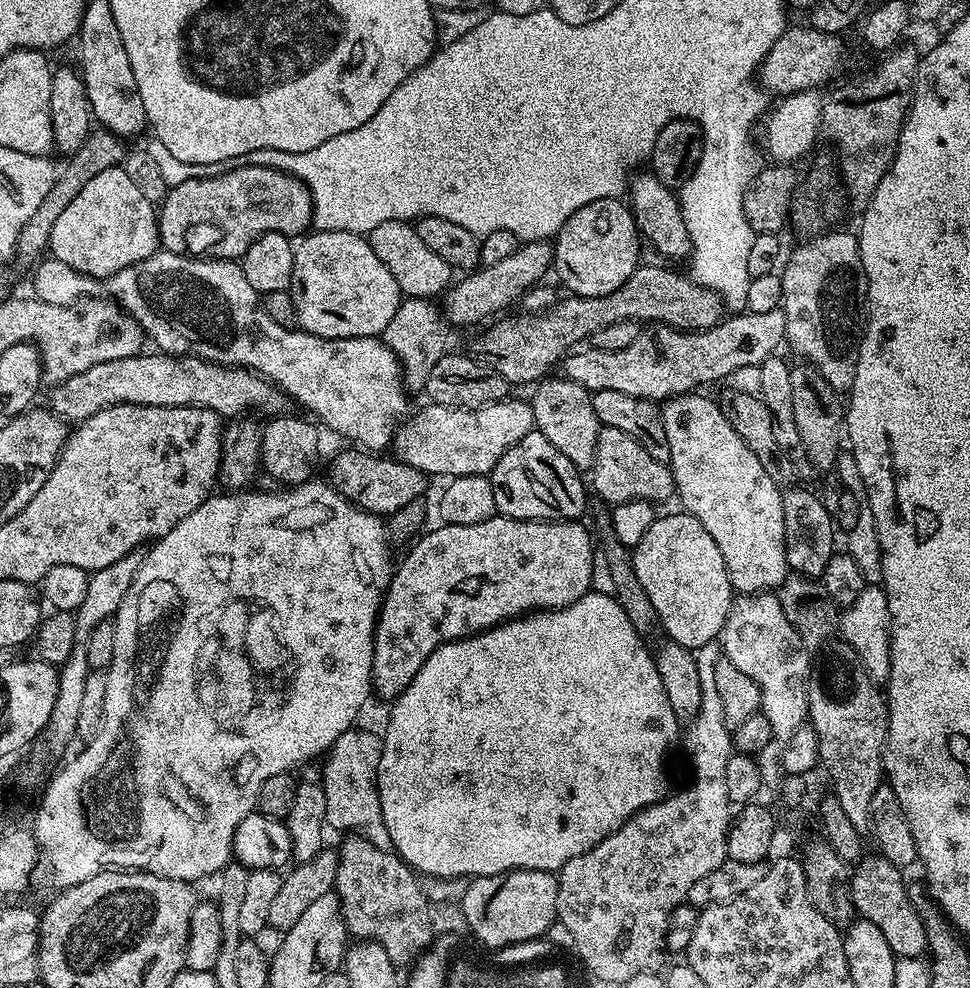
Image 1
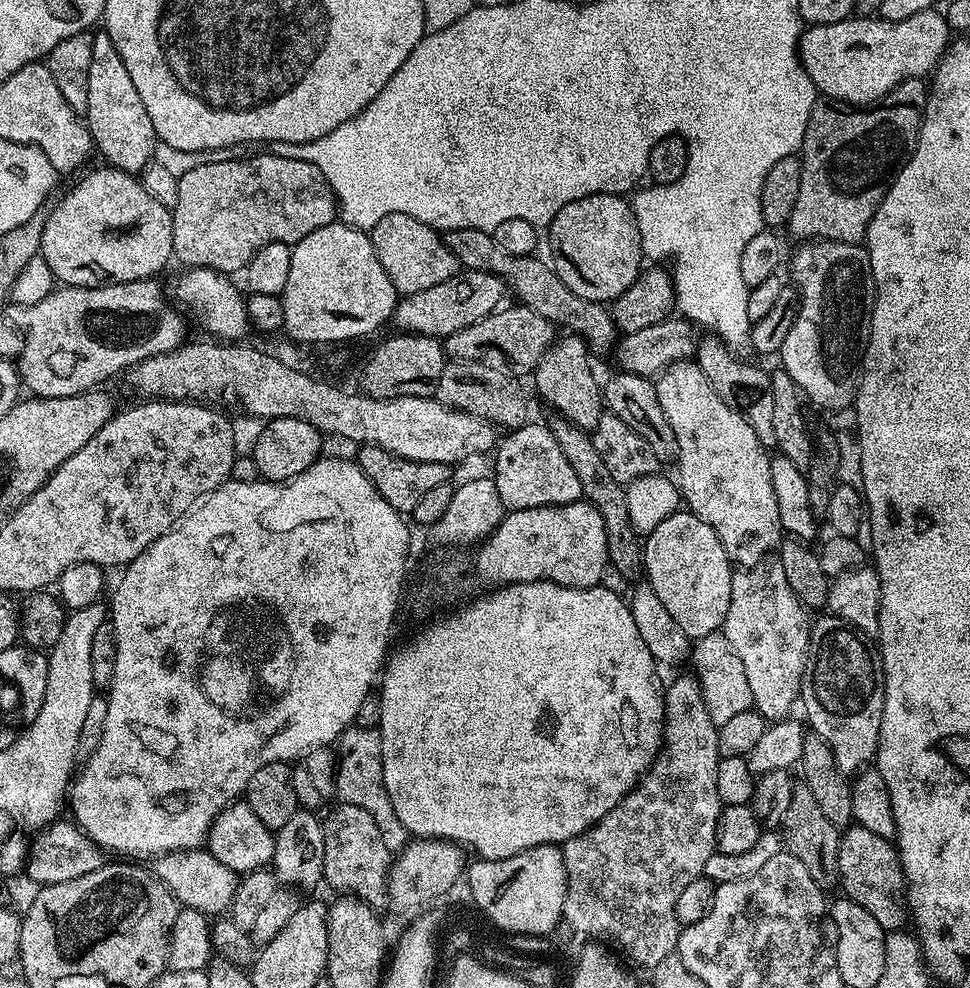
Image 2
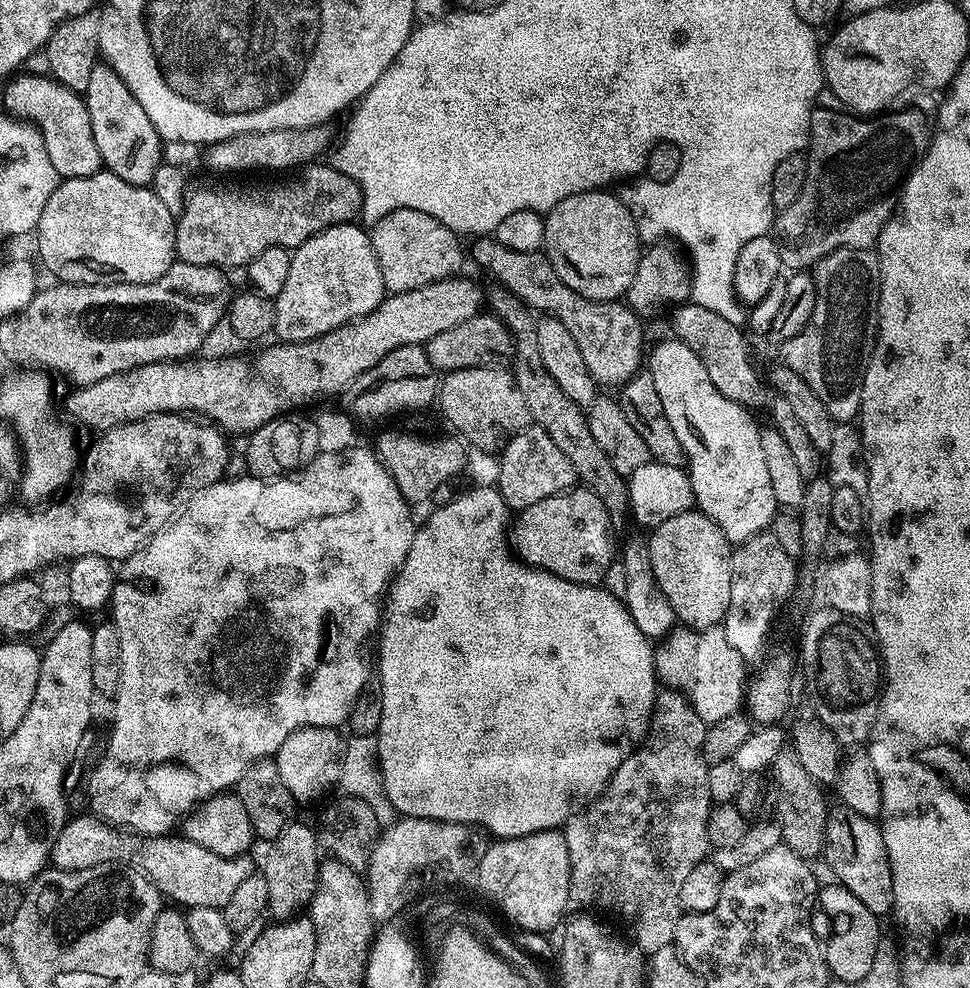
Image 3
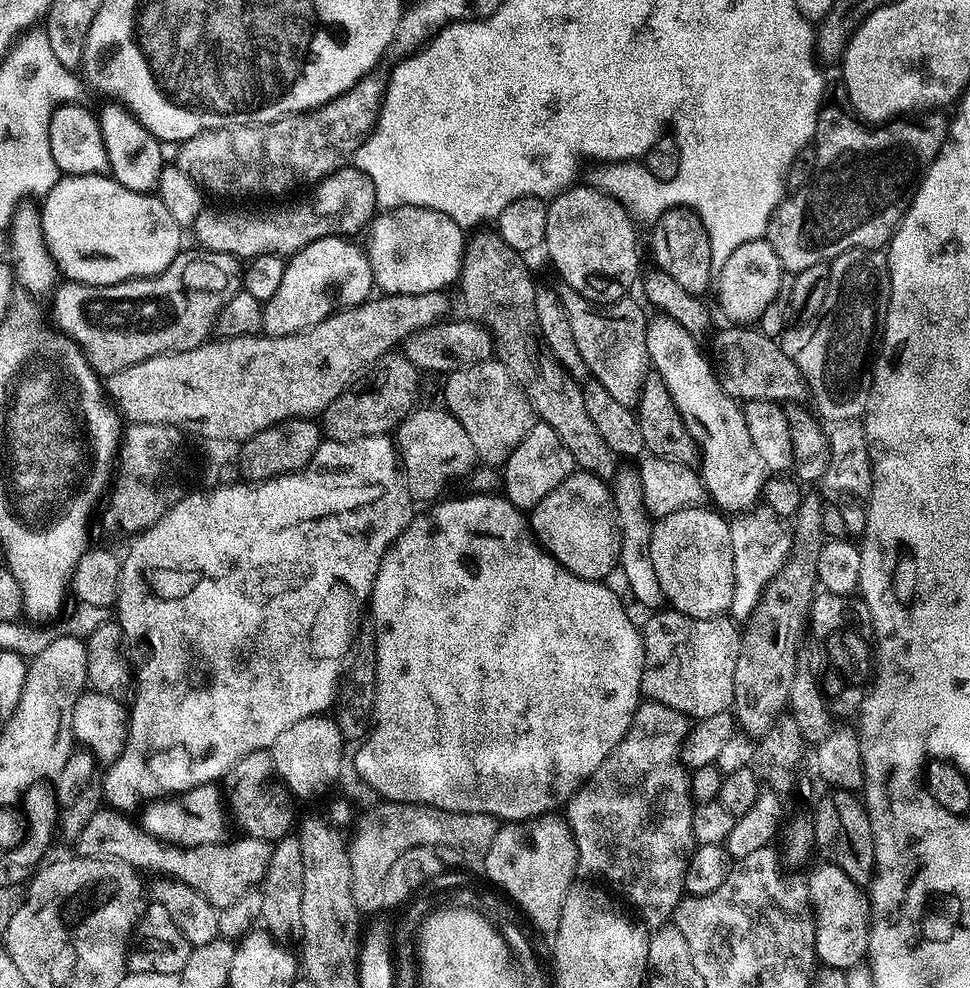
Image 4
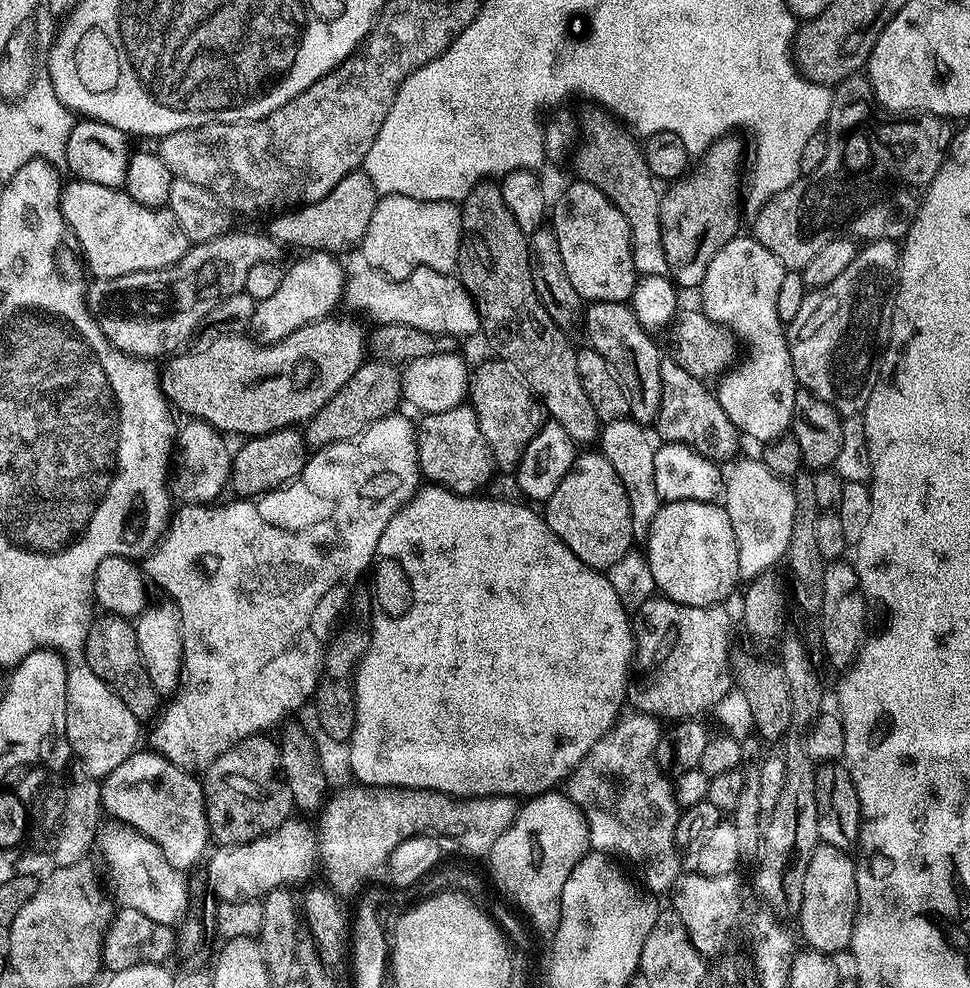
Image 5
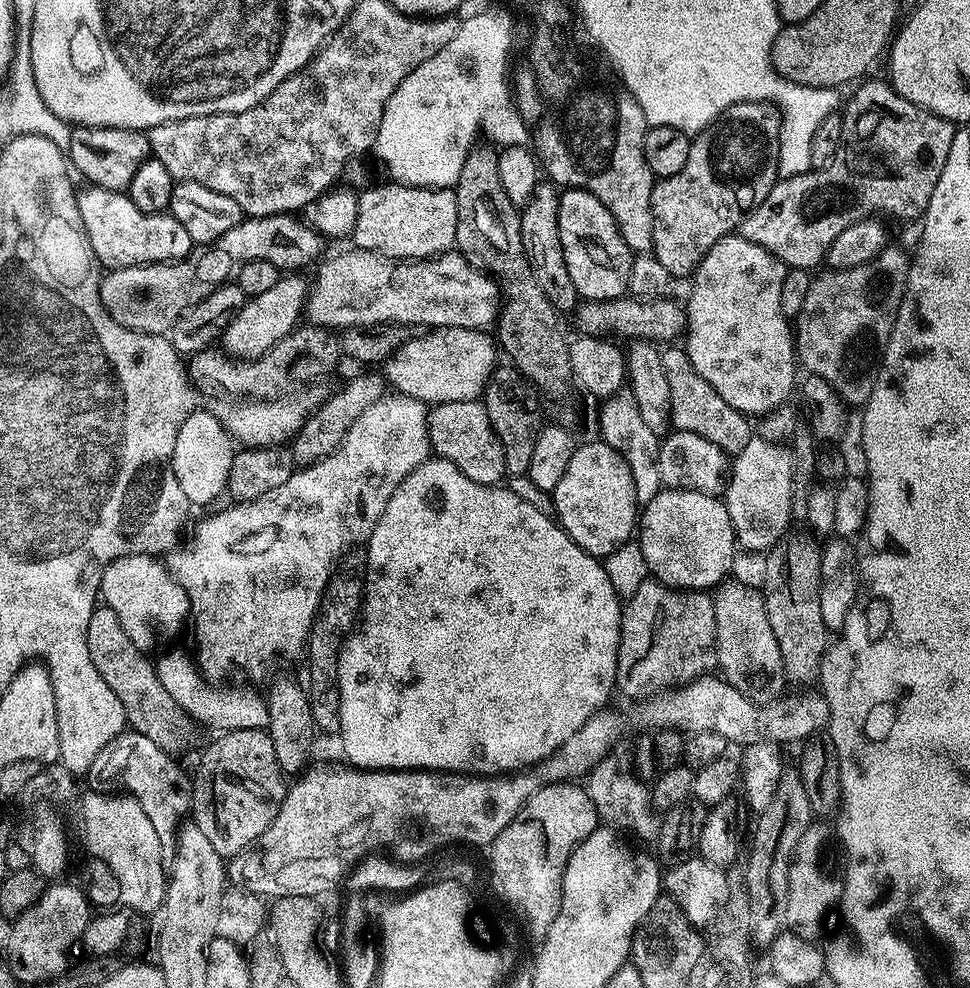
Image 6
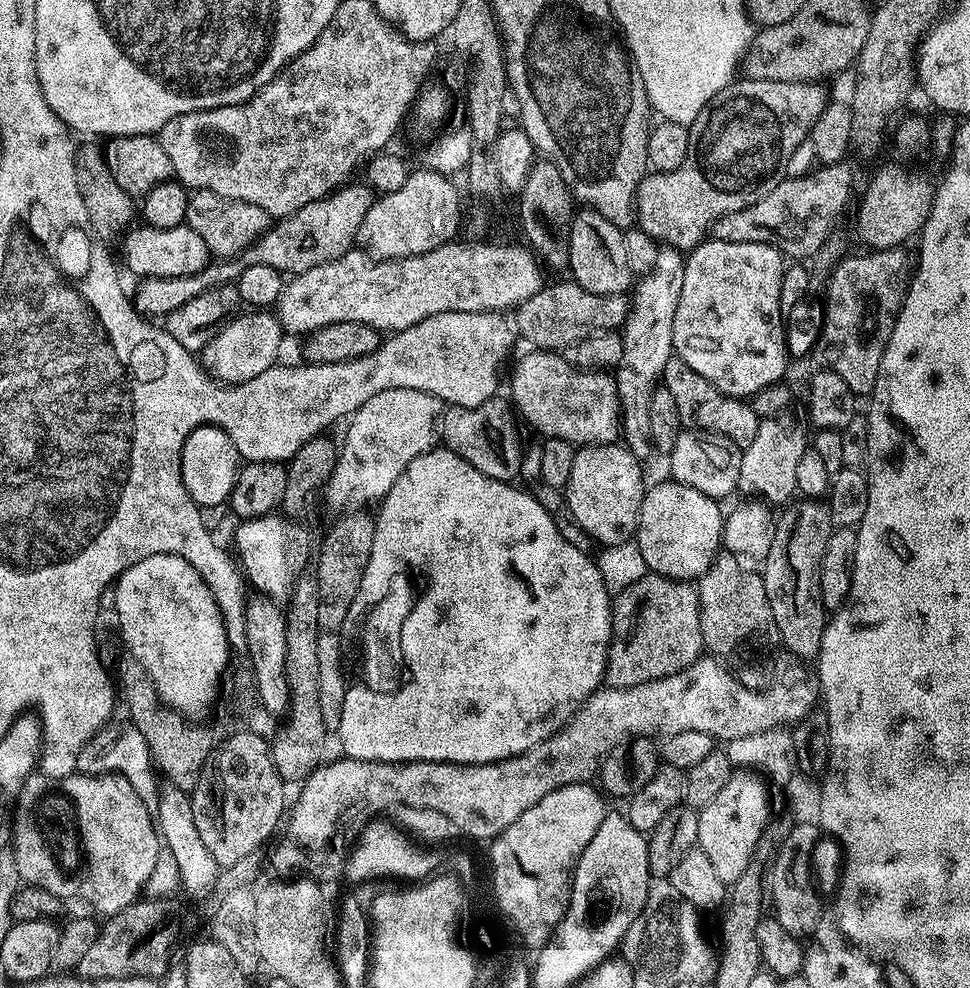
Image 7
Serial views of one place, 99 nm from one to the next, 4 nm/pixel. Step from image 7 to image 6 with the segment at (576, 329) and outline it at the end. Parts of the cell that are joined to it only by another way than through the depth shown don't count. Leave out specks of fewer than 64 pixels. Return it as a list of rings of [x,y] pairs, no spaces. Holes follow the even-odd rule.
[[[625,294],[619,300],[584,300],[575,309],[576,324],[579,331],[585,336],[603,336],[611,334],[613,337],[632,336],[628,338],[639,338],[647,341],[654,341],[658,344],[668,344],[672,340],[685,333],[687,329],[687,313],[669,298],[658,301],[633,298]]]

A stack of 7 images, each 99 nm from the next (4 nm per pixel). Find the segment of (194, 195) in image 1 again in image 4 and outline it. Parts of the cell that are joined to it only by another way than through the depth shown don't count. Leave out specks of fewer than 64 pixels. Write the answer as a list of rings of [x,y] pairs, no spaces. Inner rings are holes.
[[[345,166],[337,172],[331,172],[315,185],[314,192],[316,196],[294,205],[293,208],[268,212],[265,216],[259,216],[256,212],[202,211],[194,225],[195,243],[207,251],[230,254],[244,262],[262,254],[287,258],[310,246],[310,242],[318,242],[318,238],[355,237],[355,232],[363,233],[377,215],[374,182],[370,182],[368,175],[355,166]]]

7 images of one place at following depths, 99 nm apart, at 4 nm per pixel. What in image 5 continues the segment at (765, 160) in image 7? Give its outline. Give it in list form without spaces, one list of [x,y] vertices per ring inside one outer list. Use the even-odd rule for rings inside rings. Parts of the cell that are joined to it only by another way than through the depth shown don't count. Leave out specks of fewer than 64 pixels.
[[[716,146],[711,149],[703,157],[704,162],[695,170],[683,178],[669,183],[667,185],[668,193],[665,191],[660,197],[660,229],[662,230],[662,246],[666,250],[666,262],[668,263],[668,270],[671,279],[675,281],[681,289],[692,288],[692,290],[699,289],[702,278],[706,278],[706,266],[710,266],[710,258],[714,258],[714,254],[718,254],[718,250],[722,250],[722,246],[726,241],[731,240],[732,237],[737,233],[738,228],[736,228],[736,220],[734,218],[734,196],[736,194],[732,187],[736,184],[736,156],[728,148],[720,148],[721,146]]]

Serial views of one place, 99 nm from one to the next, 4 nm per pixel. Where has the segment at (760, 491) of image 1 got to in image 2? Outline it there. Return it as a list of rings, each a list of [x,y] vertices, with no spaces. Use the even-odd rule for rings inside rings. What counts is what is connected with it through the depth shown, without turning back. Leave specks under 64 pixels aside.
[[[691,359],[670,365],[655,377],[654,383],[658,390],[658,402],[662,402],[662,410],[674,429],[674,438],[678,438],[678,487],[687,511],[702,518],[702,522],[706,522],[706,526],[718,534],[718,542],[722,542],[733,565],[746,569],[761,563],[767,557],[764,555],[781,543],[782,529],[778,518],[778,502],[774,498],[774,482],[770,482],[772,462],[764,443],[758,434],[754,434],[754,426],[750,426],[750,422],[746,422],[738,410],[726,406],[726,402],[718,398],[704,371]]]

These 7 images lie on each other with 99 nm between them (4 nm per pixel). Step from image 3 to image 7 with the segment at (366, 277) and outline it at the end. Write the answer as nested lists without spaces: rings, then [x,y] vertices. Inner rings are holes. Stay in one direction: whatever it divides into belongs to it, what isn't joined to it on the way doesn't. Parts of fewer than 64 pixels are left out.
[[[248,310],[245,316],[233,315],[232,319],[210,338],[202,353],[202,367],[209,376],[226,384],[241,384],[258,378],[277,363],[282,329],[279,319],[268,310]]]

